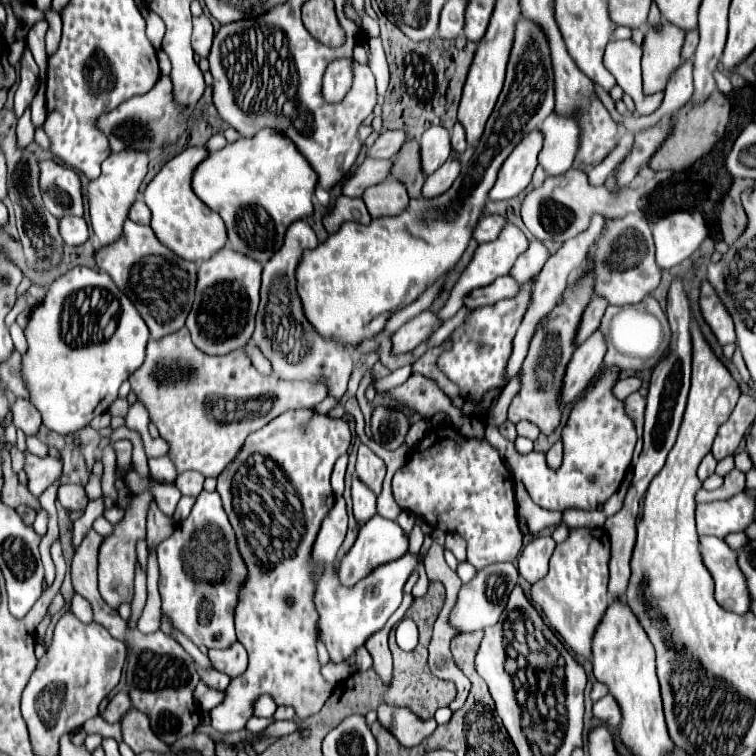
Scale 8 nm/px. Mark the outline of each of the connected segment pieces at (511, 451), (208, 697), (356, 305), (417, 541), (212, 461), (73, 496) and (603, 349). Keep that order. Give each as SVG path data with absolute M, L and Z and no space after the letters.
M605 365L593 387L589 387L583 397L573 405L567 425L563 427L563 465L551 471L545 453L531 451L519 453L511 441L507 441L495 425L487 425L485 439L499 449L505 465L513 477L521 479L531 495L531 499L549 511L561 511L569 507L593 511L619 489L627 469L631 467L633 449L637 443L637 431L625 413L625 403L613 395L613 387L619 381L621 369L617 365Z
M199 683L195 689L195 701L199 703L199 707L203 711L211 711L213 707L221 705L225 699L225 691L217 691L217 689L207 689L205 683Z
M521 17L507 63L505 87L471 161L461 167L451 189L435 199L411 199L399 217L373 219L367 227L361 223L345 223L319 247L305 251L297 267L297 291L311 325L315 325L323 337L335 337L345 345L383 331L385 321L379 321L379 315L385 317L415 301L417 295L461 259L505 157L509 157L525 133L537 129L541 121L553 113L553 107L555 85L549 41L545 41L541 25Z
M419 521L419 525L415 527L415 531L411 531L411 535L409 535L409 553L417 553L421 549L421 545L423 545L423 539L425 539L425 535L421 531L423 523L425 521Z
M185 327L163 339L151 339L145 363L129 377L129 383L137 401L145 405L151 423L159 429L161 439L169 443L167 457L177 467L177 473L197 471L205 477L219 477L249 433L289 409L315 407L329 395L321 383L281 381L273 375L261 375L243 349L221 357L201 353Z
M59 485L57 499L67 511L85 511L89 503L85 489L81 485Z
M595 331L587 341L583 341L573 353L573 361L569 361L565 383L563 383L563 401L571 403L595 377L599 367L603 365L603 357L607 353L607 341L601 331Z

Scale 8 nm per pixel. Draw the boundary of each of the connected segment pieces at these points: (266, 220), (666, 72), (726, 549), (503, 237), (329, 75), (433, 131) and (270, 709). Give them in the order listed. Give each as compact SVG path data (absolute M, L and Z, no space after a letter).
M263 129L251 139L237 139L221 151L211 153L193 175L195 195L221 215L227 225L229 245L267 263L281 247L281 239L293 221L313 215L313 193L317 173L297 151L293 141L275 129Z
M663 23L659 31L649 29L643 43L643 77L645 93L663 91L671 73L681 65L681 45L685 33L671 23Z
M705 537L701 539L703 563L715 581L717 603L737 615L745 615L751 609L749 587L745 585L745 575L737 565L737 551L731 549L725 539Z
M505 225L505 229L501 231L501 235L491 241L491 243L481 243L473 255L473 261L467 265L467 269L463 271L463 275L459 277L459 281L455 283L455 287L451 289L451 297L447 301L447 305L437 313L441 317L441 321L453 317L461 307L463 307L463 299L469 295L469 291L485 287L489 283L493 283L497 277L509 275L509 269L513 267L513 261L517 261L517 257L529 247L529 241L525 237L525 233L521 229L517 229L515 225Z
M339 59L339 61L333 61L327 71L325 71L325 79L323 79L323 95L325 95L325 101L329 103L337 103L345 97L345 93L349 91L351 87L351 65L347 59Z
M431 127L421 137L421 165L423 173L431 175L451 155L451 135L443 127Z
M261 695L253 703L253 715L255 717L273 717L275 709L277 709L277 703L269 695Z

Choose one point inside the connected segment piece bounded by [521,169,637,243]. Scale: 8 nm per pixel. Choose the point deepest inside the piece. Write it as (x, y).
(562, 208)

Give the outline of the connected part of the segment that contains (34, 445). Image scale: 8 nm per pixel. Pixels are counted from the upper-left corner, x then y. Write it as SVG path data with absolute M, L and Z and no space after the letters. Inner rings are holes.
M27 437L27 449L37 455L37 457L47 457L49 455L49 449L45 443L41 443L37 437Z

